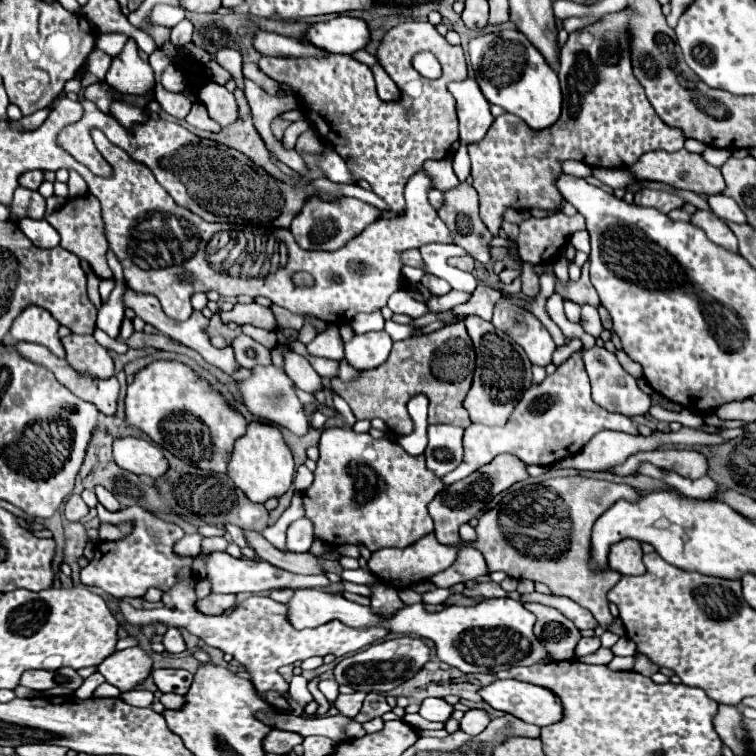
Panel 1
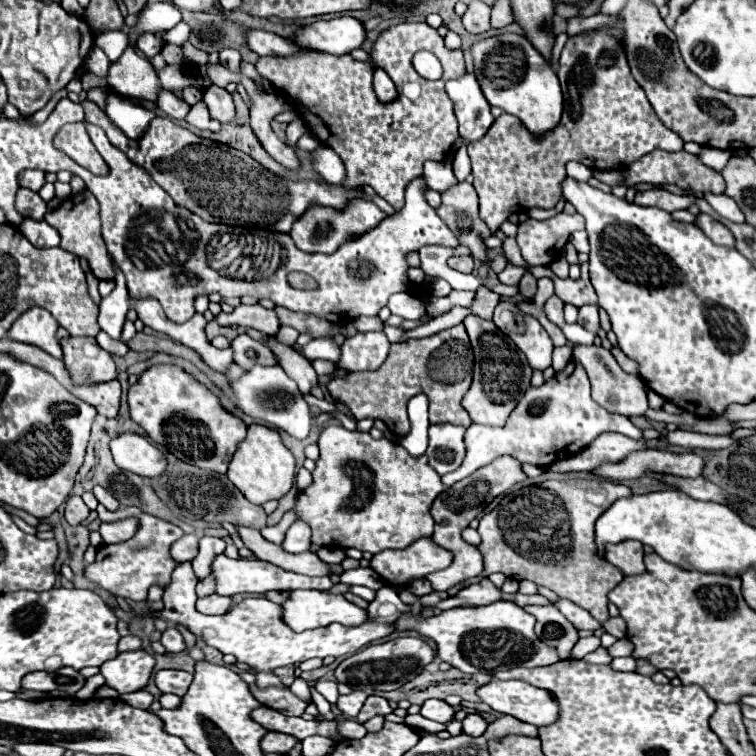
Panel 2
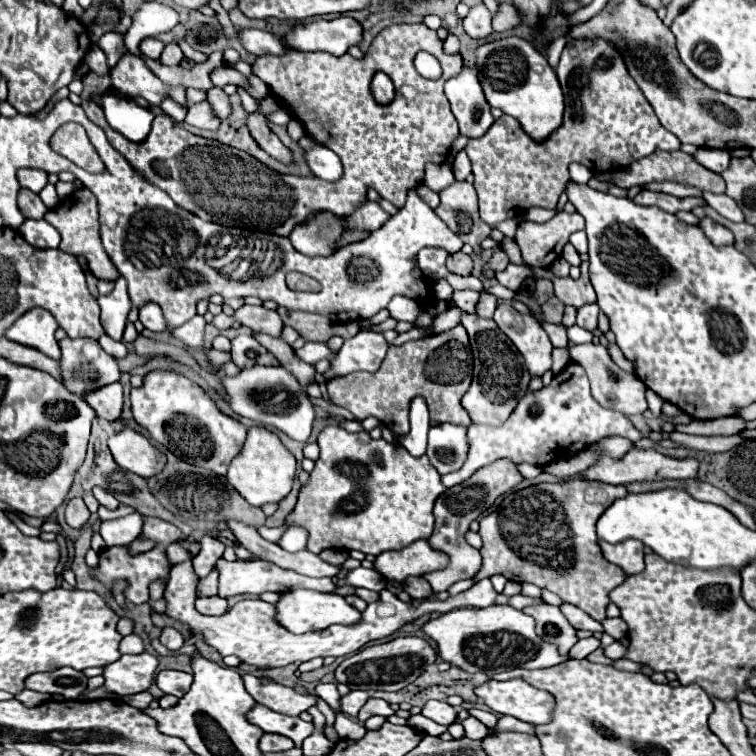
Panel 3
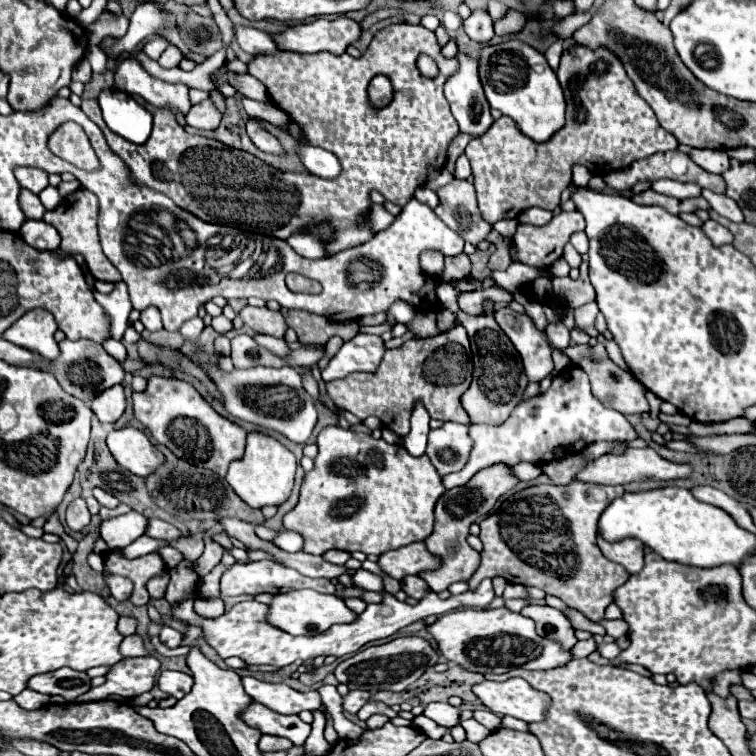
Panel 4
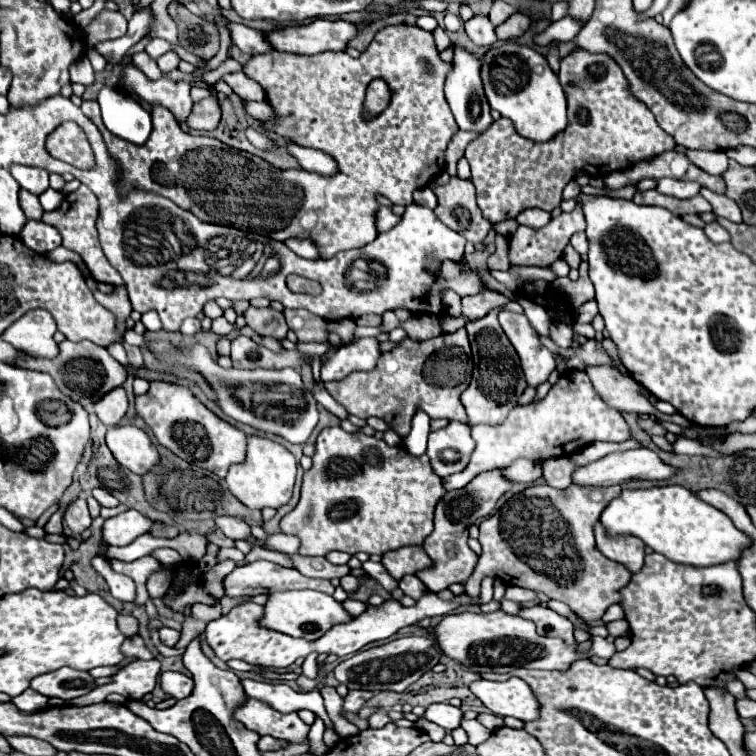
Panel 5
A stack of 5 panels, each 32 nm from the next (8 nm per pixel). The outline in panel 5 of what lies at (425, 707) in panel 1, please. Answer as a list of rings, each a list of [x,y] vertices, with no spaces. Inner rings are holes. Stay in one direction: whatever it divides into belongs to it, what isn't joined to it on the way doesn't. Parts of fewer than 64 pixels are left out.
[[[442,702],[442,704],[430,704],[426,708],[426,714],[424,714],[428,720],[432,720],[434,724],[446,728],[446,730],[454,730],[460,726],[460,720],[462,720],[462,710],[456,708],[456,706],[450,706],[448,702]]]

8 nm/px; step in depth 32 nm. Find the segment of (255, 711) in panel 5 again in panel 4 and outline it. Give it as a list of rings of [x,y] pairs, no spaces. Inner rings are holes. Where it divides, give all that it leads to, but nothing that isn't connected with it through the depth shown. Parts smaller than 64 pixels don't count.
[[[252,702],[248,706],[248,710],[242,714],[242,720],[246,724],[258,728],[262,734],[284,736],[284,738],[292,740],[296,746],[302,746],[310,734],[310,724],[302,722],[298,716],[278,714],[258,702]]]

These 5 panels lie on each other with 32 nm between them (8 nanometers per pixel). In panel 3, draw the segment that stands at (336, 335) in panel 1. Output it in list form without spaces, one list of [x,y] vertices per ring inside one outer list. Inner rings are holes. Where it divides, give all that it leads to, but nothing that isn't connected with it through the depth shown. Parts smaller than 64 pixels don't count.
[[[306,342],[306,344],[304,344],[302,348],[298,348],[296,352],[298,352],[298,356],[300,356],[304,362],[308,362],[308,364],[314,364],[314,362],[318,362],[318,360],[322,360],[322,358],[326,358],[326,360],[334,360],[334,358],[336,358],[336,352],[330,350],[328,342]]]

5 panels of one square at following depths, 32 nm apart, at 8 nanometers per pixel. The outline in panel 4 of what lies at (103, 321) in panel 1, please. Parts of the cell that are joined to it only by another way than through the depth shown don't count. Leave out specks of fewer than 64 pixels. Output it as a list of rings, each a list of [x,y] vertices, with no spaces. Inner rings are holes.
[[[120,280],[110,294],[98,294],[96,292],[96,302],[104,308],[104,314],[110,320],[110,336],[114,340],[122,340],[124,330],[128,326],[128,314],[132,310],[124,280]]]

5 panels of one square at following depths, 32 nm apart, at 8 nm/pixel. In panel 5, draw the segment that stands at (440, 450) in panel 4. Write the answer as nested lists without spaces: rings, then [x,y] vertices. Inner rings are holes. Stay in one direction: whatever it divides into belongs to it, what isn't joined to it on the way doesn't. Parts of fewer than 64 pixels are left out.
[[[450,422],[442,430],[430,432],[426,454],[434,472],[440,478],[446,478],[466,468],[472,450],[474,440],[470,436],[470,426],[462,422]]]

